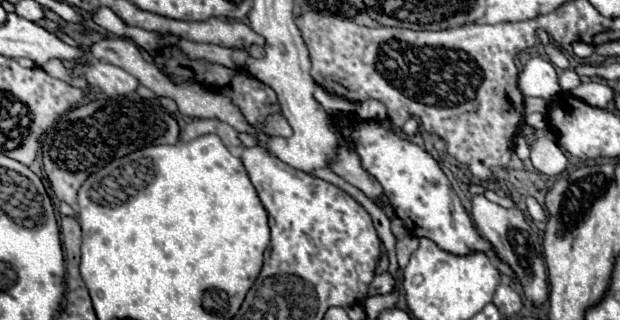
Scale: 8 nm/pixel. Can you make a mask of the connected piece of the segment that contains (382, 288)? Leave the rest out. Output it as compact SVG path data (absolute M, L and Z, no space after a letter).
M384 272L384 274L374 276L372 284L368 286L368 296L388 294L388 292L392 292L392 288L394 288L394 278L392 278L388 272Z

